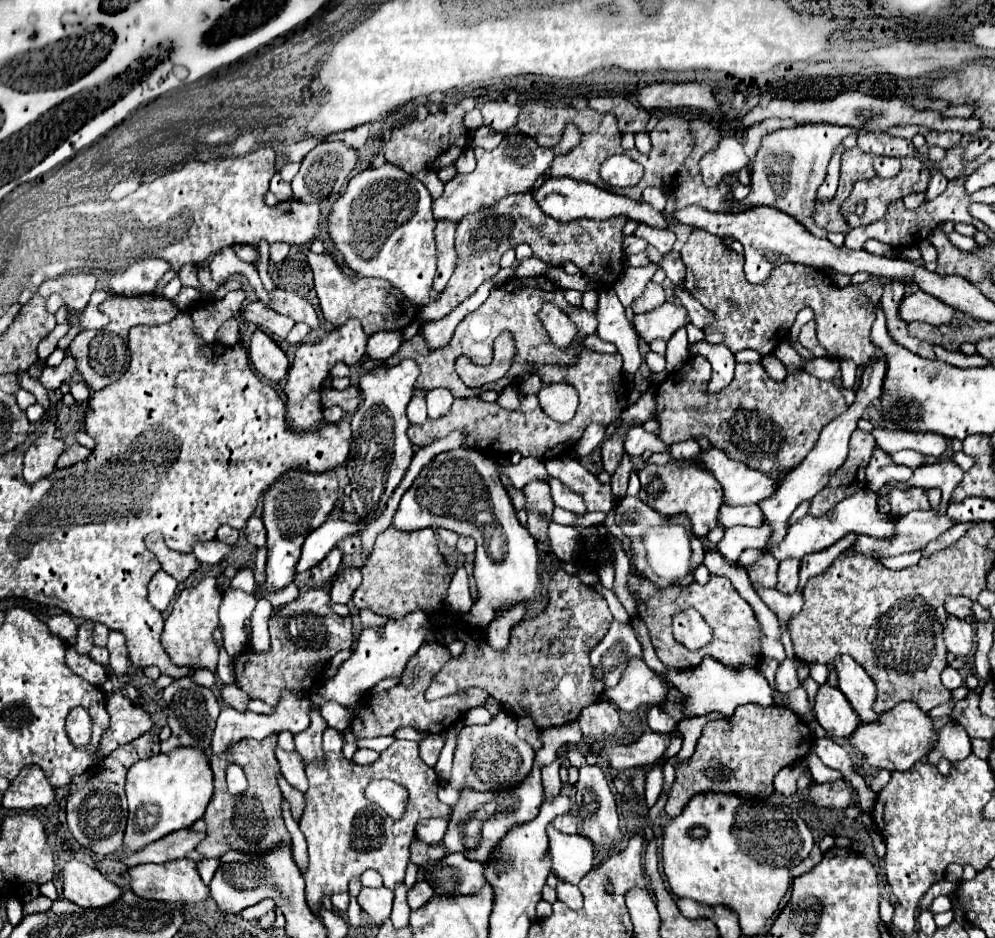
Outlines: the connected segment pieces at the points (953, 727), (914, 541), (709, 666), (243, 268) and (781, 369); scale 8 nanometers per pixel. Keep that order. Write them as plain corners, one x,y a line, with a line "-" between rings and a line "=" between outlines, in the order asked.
947,722
943,726
943,738
939,738
937,748
931,752
931,762
937,766
941,758
947,758
951,764
965,760
971,754
971,740
957,722
=
915,510
897,520
897,532
889,540
875,540
873,536
859,536
845,552
849,556
863,554
869,558
889,558
923,550
927,542
949,530
953,522
947,516
937,516
935,510
=
639,617
632,620
631,625
637,635
642,646
643,660
653,672
663,674
667,678
667,682
671,682
681,694
683,694
683,710
691,716
703,716
709,712
721,712
725,718
731,718
735,708
747,702
753,704
761,704
761,706
773,706
773,690
769,686
769,682
765,680
765,676
757,670
757,668
743,668
743,670
731,670
727,666
723,666
721,662
713,660
711,656
705,656
705,660
691,670
669,670
661,664
661,660
657,658
655,649
651,643
649,631
643,620
=
223,248
221,252
217,252
213,262
209,264
209,270
213,272
213,280
217,284
225,284
231,274
243,274
249,280
249,284
253,286
253,292
259,298
259,302
263,302
269,310
273,310
273,306
271,306
271,292
267,292
263,288
261,278
257,274
257,268
253,264
247,264
247,262
239,260
235,256
233,248
=
769,354
769,356
763,356
763,360
761,360
761,366
767,370
767,374
773,378
773,380
783,380
785,376
787,376
787,370
785,370
785,366
773,356
773,354

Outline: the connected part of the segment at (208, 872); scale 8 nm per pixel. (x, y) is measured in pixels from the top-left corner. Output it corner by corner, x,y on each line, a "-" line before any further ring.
205,858
205,860
197,862
199,876
203,878
203,882
205,882
205,884
209,884
209,882
211,882
211,878
213,878
213,874
215,874
217,866
219,866
219,858

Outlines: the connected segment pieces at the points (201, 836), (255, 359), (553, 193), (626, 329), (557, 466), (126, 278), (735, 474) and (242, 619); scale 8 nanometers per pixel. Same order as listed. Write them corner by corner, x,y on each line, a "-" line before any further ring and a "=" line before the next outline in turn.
185,828
181,832
171,832
163,840
157,840
149,846
145,846
141,852
135,852
131,856
121,858
127,866
137,866
141,862
167,862
183,858
187,852
195,850
201,840
205,840
207,832
195,832
191,828
=
255,330
249,338
249,358
259,374
271,382
279,382
287,376
289,360
283,350
261,330
=
549,178
533,194
535,194
535,200
537,200
539,208
545,214
549,214
549,216
553,216
555,220
561,220
561,222
571,222
571,220
579,220
579,218
607,220
607,218
623,214
623,216
627,216
631,220
637,220
637,222
643,222
643,224
649,224
649,226
657,226
657,228
665,228
667,226
665,214
653,210
649,204
635,202
631,198
601,190
601,188
597,188
593,184
587,184
587,182
577,182
573,178
=
611,286
601,288
599,292
599,304
597,304
597,336
601,340
613,342
623,356
623,370
627,378
631,380
637,368
641,366
641,354
639,354
639,340
633,324
625,318
625,308
621,306
615,290
=
561,456
545,460
545,468
553,478
559,478
569,490
585,500
587,512
611,512
611,508
615,508
615,496
611,494
611,486
599,482
597,476
587,472
575,458
=
159,258
137,260
127,266
121,274
109,278
109,290
119,296
143,296
153,294
161,276
169,270
169,264
=
717,448
705,450
699,462
715,474
723,486
725,504
731,506
759,504
761,500
773,496
783,480
783,476
773,476
769,472
749,468
743,462
731,460
723,450
=
229,587
223,596
221,608
219,608
219,620
223,630
223,646
229,656
237,656
241,650
247,648
249,634
247,634
247,620
251,618
251,612
255,610
255,596
253,593
235,590

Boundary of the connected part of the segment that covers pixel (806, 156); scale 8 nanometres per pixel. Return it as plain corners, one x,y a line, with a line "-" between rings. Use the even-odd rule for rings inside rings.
801,124
763,136
761,148
753,160
751,194
739,202
739,210
753,208
757,204
773,206
799,220
813,236
826,238
827,232
815,224
815,192
825,180
827,164
833,156
833,150
845,136
851,134
859,134
859,130
835,124

